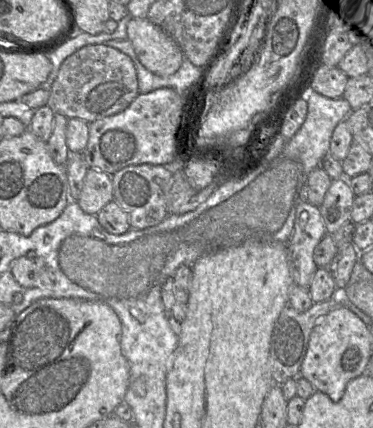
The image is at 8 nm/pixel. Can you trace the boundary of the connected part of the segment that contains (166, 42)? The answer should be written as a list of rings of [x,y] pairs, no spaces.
[[[131,18],[127,37],[141,64],[155,75],[174,74],[185,58],[175,40],[148,18]]]

